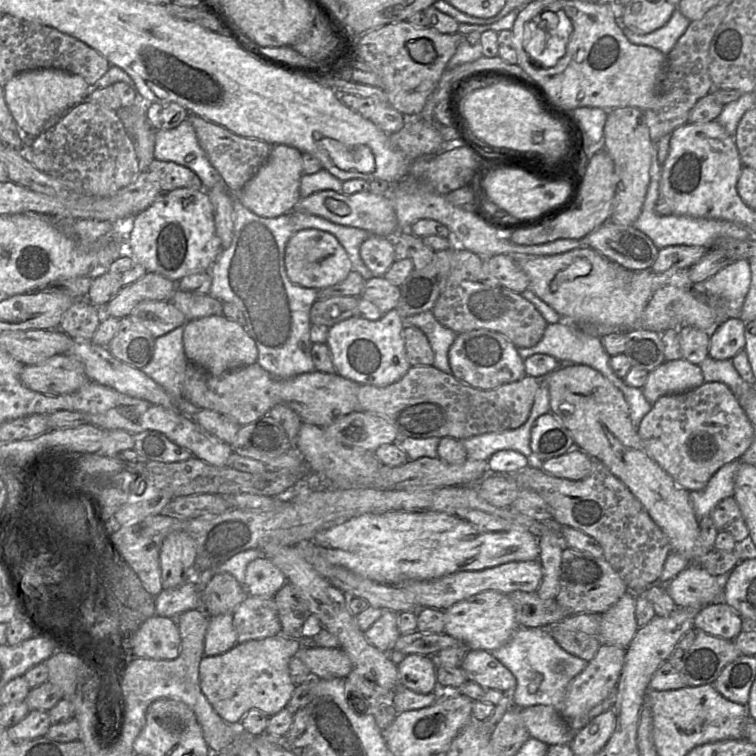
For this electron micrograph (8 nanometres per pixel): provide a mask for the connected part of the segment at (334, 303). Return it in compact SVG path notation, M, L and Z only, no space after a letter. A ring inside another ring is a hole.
M333 296L316 300L310 310L311 324L331 327L355 314L359 297Z

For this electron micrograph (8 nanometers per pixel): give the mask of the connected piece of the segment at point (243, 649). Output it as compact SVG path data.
M277 635L237 643L230 650L216 656L203 656L199 664L199 682L203 694L216 713L228 724L239 726L250 709L258 709L270 717L287 707L296 685L289 673L289 662L300 648L299 639Z

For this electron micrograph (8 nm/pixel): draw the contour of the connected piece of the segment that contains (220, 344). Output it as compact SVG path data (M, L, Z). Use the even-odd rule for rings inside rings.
M211 315L187 321L183 333L184 353L194 363L214 376L257 362L258 349L245 327L224 315Z

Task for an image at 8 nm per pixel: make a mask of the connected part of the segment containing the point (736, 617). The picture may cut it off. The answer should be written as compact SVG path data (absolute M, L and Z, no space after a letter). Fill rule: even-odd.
M719 599L699 610L694 627L714 637L734 640L743 631L743 618L730 605Z

